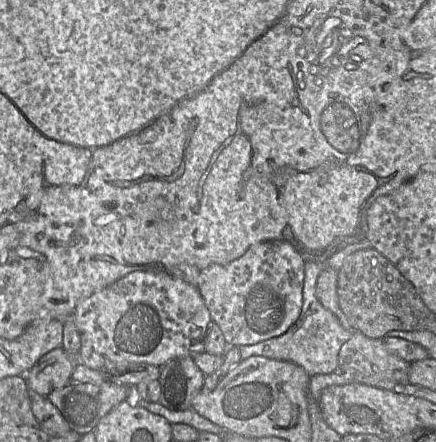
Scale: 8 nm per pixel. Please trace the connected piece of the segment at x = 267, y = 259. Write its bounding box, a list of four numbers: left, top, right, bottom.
[198,240,305,346]

